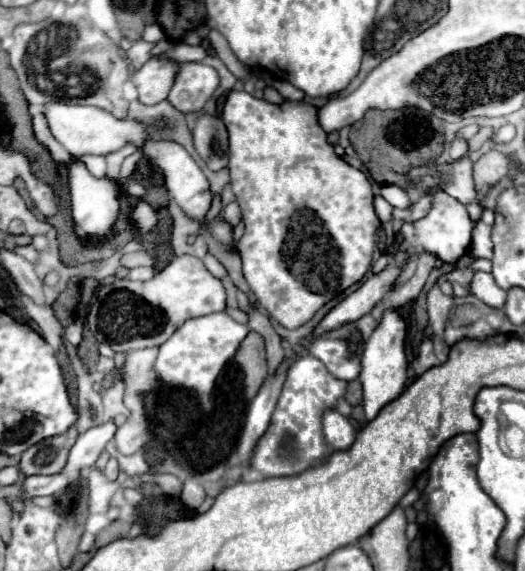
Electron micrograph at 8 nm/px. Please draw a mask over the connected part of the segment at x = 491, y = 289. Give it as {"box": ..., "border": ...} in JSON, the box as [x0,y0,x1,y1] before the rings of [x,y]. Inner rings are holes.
{"box":[471,272,507,308],"border":[[[473,272],[471,292],[479,300],[483,300],[487,306],[493,306],[493,308],[501,308],[505,304],[505,298],[507,298],[507,292],[501,290],[495,284],[493,274],[487,274],[487,272]]]}

